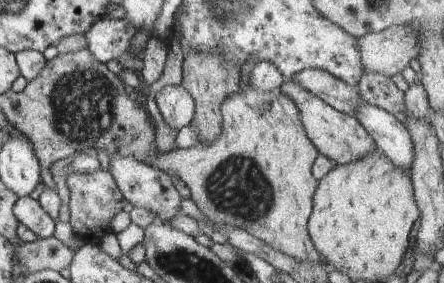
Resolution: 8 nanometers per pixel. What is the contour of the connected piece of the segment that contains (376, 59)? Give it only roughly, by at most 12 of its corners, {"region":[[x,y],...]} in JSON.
{"region":[[415,25],[357,38],[364,72],[392,77],[417,58]]}

